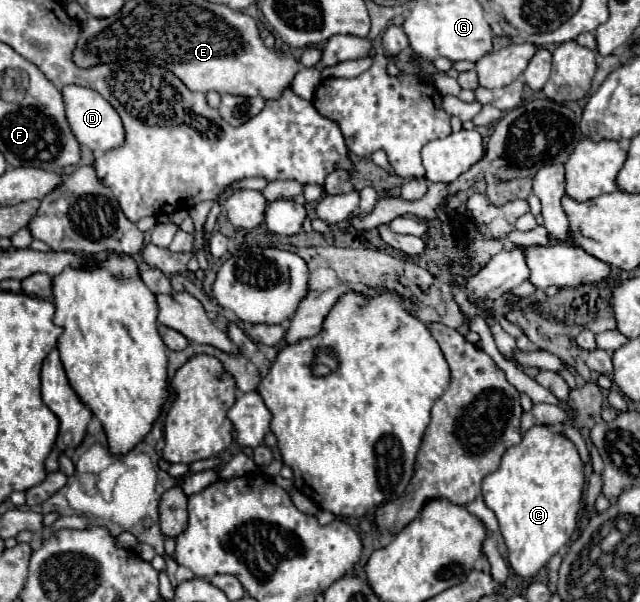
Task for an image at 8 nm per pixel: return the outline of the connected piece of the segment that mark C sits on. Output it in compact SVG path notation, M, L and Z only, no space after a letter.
M545 425L531 427L517 447L509 447L503 453L499 469L483 479L485 505L495 513L499 521L499 529L507 545L507 561L519 577L535 577L549 563L549 559L569 543L573 531L577 529L583 483L583 461L579 459L575 445L567 437L551 431Z

